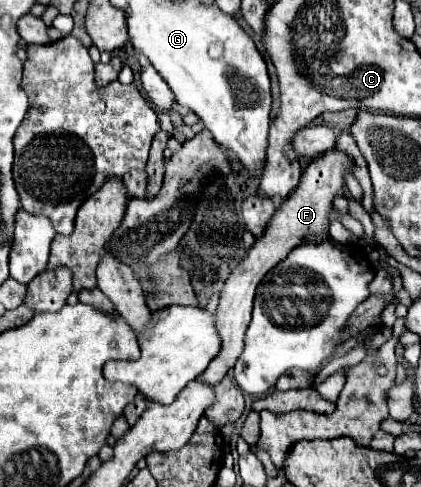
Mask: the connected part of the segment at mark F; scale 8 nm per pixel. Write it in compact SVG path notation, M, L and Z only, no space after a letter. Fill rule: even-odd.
M330 150L324 156L320 156L318 160L314 160L306 168L306 172L302 172L302 180L300 180L298 188L292 192L292 196L286 198L280 204L280 208L276 210L264 236L248 250L246 258L236 266L236 270L226 280L226 284L220 292L220 302L218 302L218 310L216 310L216 328L218 328L222 346L220 346L220 352L216 354L216 358L210 362L210 366L200 376L200 380L204 380L208 386L216 386L234 368L238 356L242 354L244 334L246 334L246 328L252 318L254 290L260 284L260 280L264 278L264 274L268 270L272 270L272 266L282 262L282 258L286 258L286 254L292 250L292 246L298 246L304 236L316 238L316 240L326 238L328 212L330 212L334 196L338 192L342 192L342 188L344 188L344 168L346 166L352 168L352 160L338 150Z

